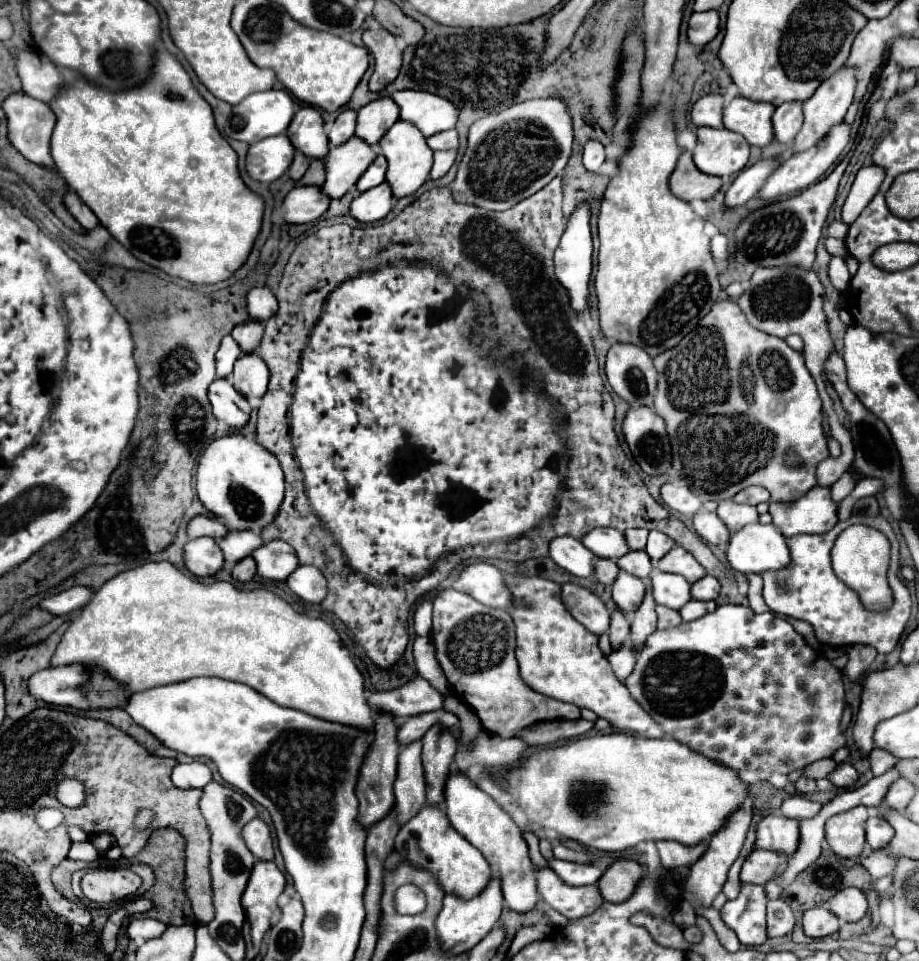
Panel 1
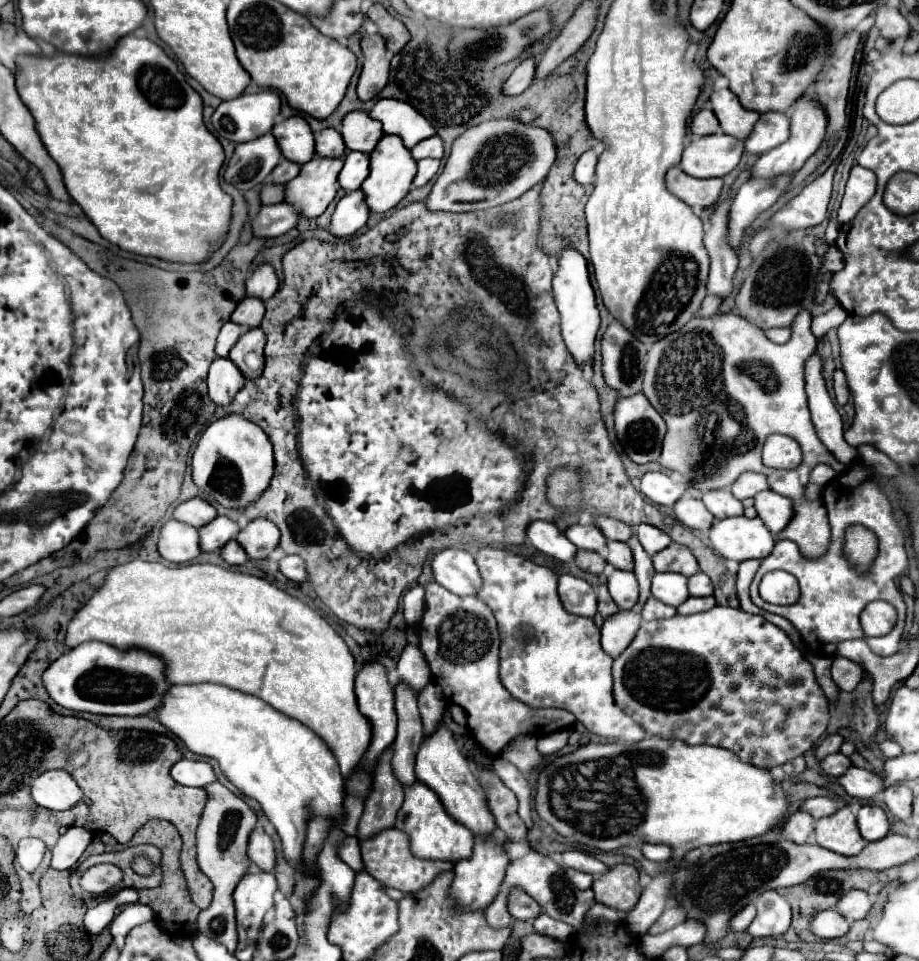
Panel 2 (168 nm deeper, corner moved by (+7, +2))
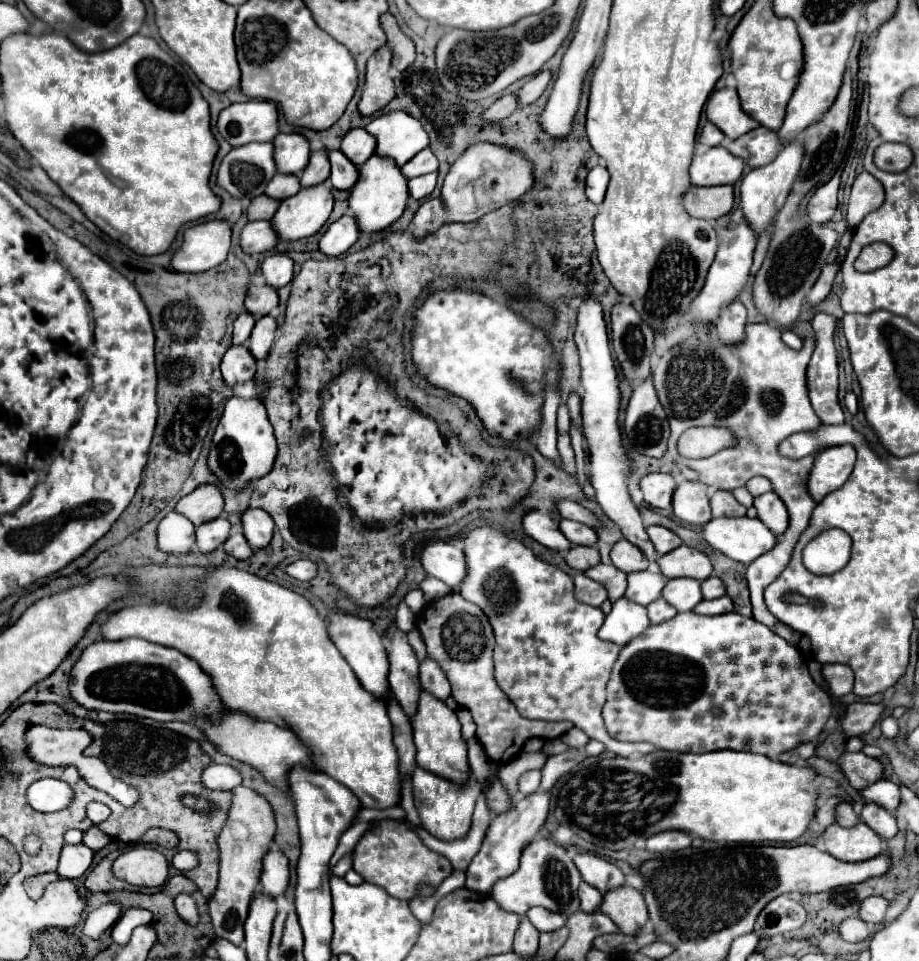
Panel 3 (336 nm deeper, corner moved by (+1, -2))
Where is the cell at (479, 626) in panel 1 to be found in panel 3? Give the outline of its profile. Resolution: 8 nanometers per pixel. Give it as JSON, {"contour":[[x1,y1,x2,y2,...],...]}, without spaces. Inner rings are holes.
{"contour":[[451,592,435,602,431,602,419,616,417,628,427,644,427,654,433,658,441,670,445,672,451,684,451,696,463,708,473,714,477,724,477,738,483,744,487,756,497,762,505,764,519,754,523,744,529,738,543,738,555,740,561,738,567,730,573,728,573,722,545,722,545,720,529,720,523,718,513,702,503,694,499,688,493,672,493,648,495,648,495,634,489,624,489,618,481,608,467,602,461,594]]}

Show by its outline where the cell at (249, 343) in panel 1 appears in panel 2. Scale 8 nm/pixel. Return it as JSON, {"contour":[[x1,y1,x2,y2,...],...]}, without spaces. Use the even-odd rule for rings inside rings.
{"contour":[[245,296,231,314,231,320,241,324,243,328,257,328,263,320,263,314,265,314,265,302,253,296]]}

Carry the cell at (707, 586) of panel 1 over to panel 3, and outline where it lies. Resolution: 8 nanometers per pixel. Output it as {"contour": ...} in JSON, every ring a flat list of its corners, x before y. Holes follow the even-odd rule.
{"contour":[[709,576,707,580,701,582,701,592,705,600,713,600,713,598,721,598,725,596,725,588,723,582,717,576]]}

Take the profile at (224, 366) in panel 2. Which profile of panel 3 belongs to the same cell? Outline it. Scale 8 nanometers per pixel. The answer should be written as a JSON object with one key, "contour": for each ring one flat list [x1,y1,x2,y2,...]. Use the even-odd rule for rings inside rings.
{"contour":[[231,346,221,360,221,374,227,386,235,386,237,382,247,382,255,376,255,360,249,356,245,346]]}

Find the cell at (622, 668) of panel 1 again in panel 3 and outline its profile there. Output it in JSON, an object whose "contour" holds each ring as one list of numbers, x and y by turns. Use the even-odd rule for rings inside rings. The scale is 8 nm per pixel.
{"contour":[[621,598,613,604,611,614,605,618,605,624,599,630,599,638,613,642,617,646,629,644,633,638,641,636,649,626,645,606,631,604,629,600]]}

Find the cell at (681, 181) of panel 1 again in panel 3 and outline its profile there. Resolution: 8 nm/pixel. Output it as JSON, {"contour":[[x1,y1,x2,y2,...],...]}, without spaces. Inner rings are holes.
{"contour":[[691,186,683,194,685,210,703,220,717,220,733,208,733,186]]}

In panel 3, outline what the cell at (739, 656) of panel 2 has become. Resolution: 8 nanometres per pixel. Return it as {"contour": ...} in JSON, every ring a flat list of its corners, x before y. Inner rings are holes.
{"contour":[[685,612,667,622,651,624,639,638,621,648,609,680,603,718,617,740,651,742,675,752,741,750,777,760,779,754,791,752,799,744,815,742,831,710,831,696,813,682,801,652,771,628,737,612,719,616]]}

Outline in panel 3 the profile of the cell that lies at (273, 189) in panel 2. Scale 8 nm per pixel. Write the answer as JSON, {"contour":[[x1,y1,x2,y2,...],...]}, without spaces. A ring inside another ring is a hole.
{"contour":[[261,194,257,196,255,200,251,200,249,204,249,220,271,220,279,208,279,200,267,196,267,194]]}

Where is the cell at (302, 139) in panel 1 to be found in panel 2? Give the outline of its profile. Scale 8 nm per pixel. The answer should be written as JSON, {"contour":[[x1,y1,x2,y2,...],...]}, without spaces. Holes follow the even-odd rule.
{"contour":[[291,116,273,126,273,136,281,154,295,164,305,164,315,156,315,140,309,124,301,116]]}

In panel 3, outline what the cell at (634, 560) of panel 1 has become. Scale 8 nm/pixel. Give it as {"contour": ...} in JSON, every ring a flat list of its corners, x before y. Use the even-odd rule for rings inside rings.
{"contour":[[621,538,613,550,611,550,611,560,621,572,639,572,649,568,649,562,641,554,641,550,633,544,629,544,625,538]]}

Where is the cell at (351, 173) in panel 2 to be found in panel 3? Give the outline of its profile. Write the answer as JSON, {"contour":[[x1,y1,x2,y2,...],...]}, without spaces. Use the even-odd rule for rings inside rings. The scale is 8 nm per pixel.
{"contour":[[329,150,331,160,331,184,337,190,351,190,359,178,359,168,341,150]]}

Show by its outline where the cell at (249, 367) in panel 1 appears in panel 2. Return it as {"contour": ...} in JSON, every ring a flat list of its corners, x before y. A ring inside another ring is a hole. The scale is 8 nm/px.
{"contour":[[261,328,245,330,237,340,237,344,231,348,229,358,239,366,239,370,245,376,259,378,265,364,263,346,265,346,265,334,261,332]]}

